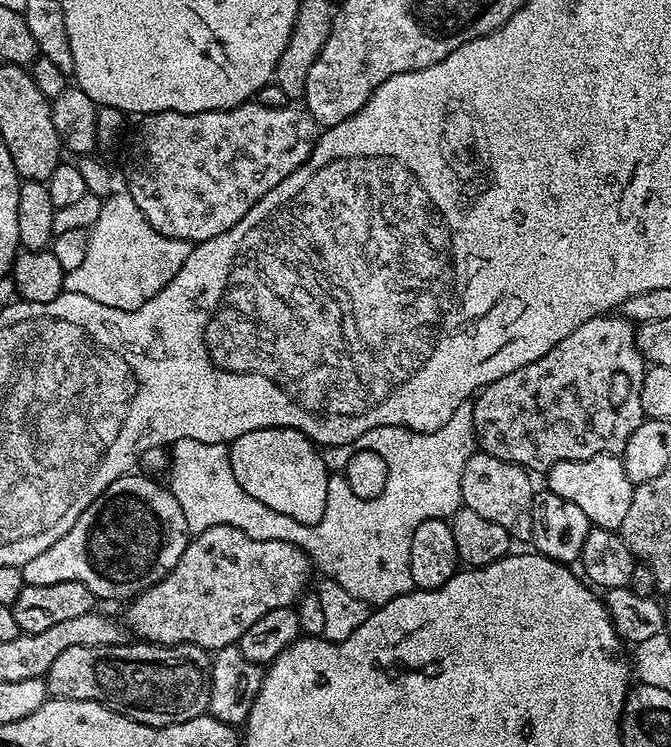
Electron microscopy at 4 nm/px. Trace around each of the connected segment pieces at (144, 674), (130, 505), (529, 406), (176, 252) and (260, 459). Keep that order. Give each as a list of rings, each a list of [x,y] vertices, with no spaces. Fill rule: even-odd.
[[[125,642],[123,644],[107,644],[106,646],[70,646],[70,650],[62,650],[58,658],[54,661],[54,666],[50,666],[46,683],[48,695],[54,700],[77,700],[78,702],[98,702],[110,710],[114,710],[123,716],[134,718],[143,724],[149,724],[155,728],[160,728],[164,724],[181,724],[190,718],[198,718],[208,712],[208,694],[210,692],[210,678],[212,677],[212,662],[209,653],[203,648],[193,644],[154,644],[151,642]]]
[[[129,474],[120,476],[38,558],[30,558],[21,568],[20,573],[27,586],[54,586],[54,582],[82,582],[86,590],[90,590],[97,601],[100,600],[124,600],[131,601],[150,586],[162,582],[174,566],[178,566],[178,558],[186,550],[190,539],[190,533],[186,526],[186,517],[182,514],[182,506],[178,506],[178,498],[163,483],[155,484],[155,479],[147,475]]]
[[[609,314],[590,318],[590,322],[582,322],[574,334],[562,338],[550,354],[542,354],[538,362],[530,362],[530,366],[522,366],[514,370],[514,374],[506,374],[506,378],[498,378],[498,382],[485,384],[479,392],[475,393],[471,401],[472,417],[474,418],[474,430],[476,431],[476,443],[479,451],[490,454],[494,458],[502,458],[502,462],[517,464],[520,468],[527,468],[529,473],[548,473],[558,462],[570,462],[571,460],[585,460],[595,456],[620,456],[624,451],[626,442],[630,442],[630,434],[638,430],[638,426],[646,419],[642,410],[642,382],[646,371],[646,361],[636,345],[636,328],[633,321],[627,320],[623,314]]]
[[[126,190],[113,191],[104,200],[102,214],[98,214],[98,222],[90,229],[88,240],[82,266],[64,273],[64,291],[86,294],[86,298],[118,310],[134,310],[154,298],[182,270],[182,262],[190,258],[194,247],[193,241],[158,234]]]
[[[259,428],[242,434],[230,445],[230,466],[238,486],[262,506],[278,510],[299,524],[316,524],[326,510],[330,471],[323,464],[320,448],[293,428]]]

